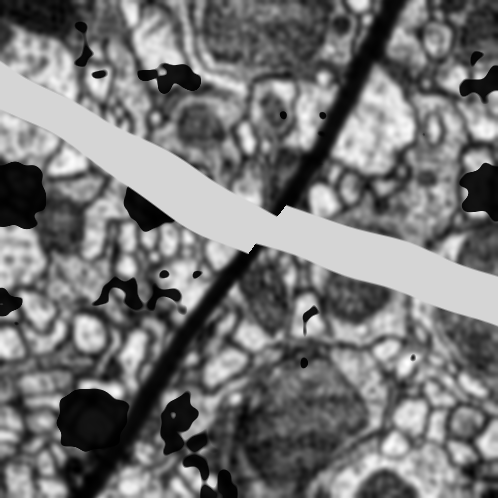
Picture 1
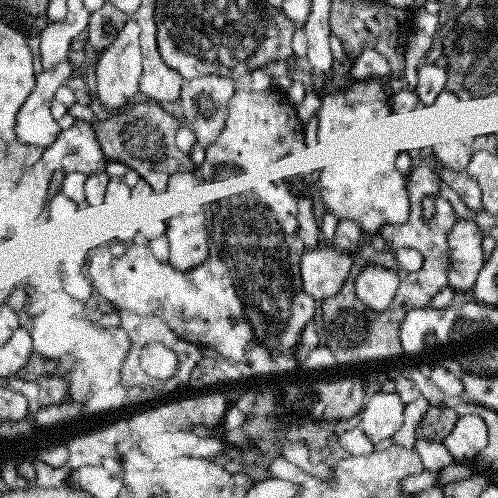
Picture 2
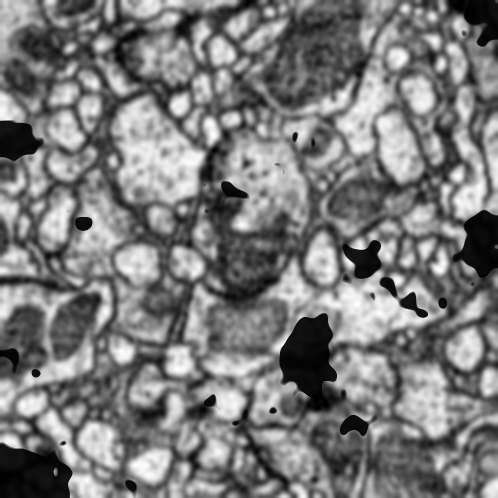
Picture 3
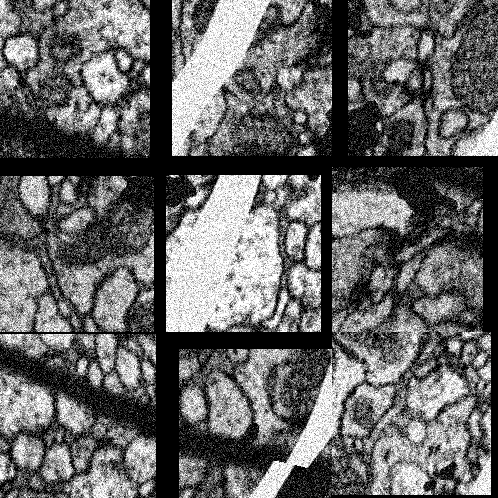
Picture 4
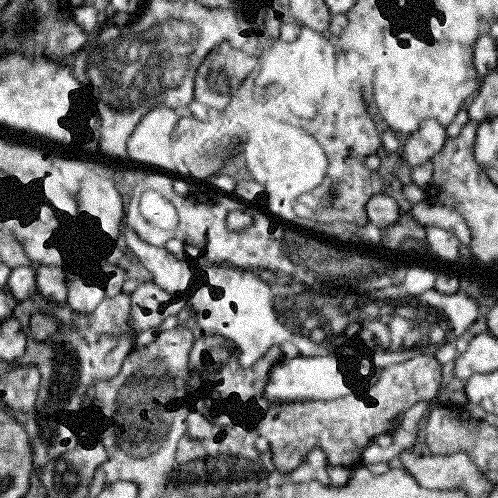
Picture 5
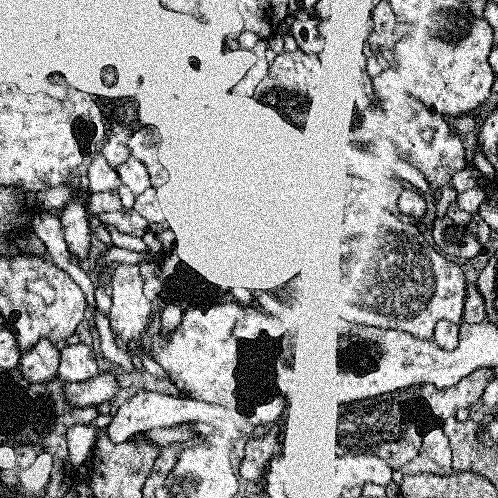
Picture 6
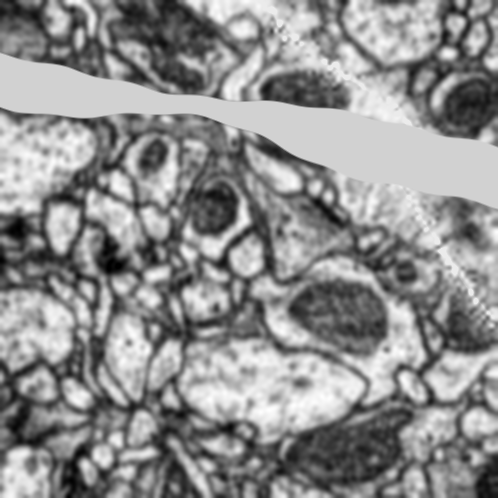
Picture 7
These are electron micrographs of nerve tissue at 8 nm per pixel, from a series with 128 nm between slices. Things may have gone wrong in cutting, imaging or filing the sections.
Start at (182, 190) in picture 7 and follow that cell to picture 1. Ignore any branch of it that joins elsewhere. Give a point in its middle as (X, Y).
(201, 133)

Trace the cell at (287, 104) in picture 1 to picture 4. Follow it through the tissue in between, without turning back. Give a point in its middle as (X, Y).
(364, 408)

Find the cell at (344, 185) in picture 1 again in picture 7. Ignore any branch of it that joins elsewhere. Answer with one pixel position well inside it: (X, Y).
(425, 78)

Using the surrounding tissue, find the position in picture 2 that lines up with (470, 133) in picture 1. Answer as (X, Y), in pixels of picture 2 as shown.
(463, 217)

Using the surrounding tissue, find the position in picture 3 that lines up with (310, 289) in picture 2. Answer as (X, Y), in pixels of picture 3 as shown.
(204, 281)

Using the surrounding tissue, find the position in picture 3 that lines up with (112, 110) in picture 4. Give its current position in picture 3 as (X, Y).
(99, 314)

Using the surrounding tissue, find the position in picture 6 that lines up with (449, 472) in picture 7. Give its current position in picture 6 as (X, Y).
(474, 437)

